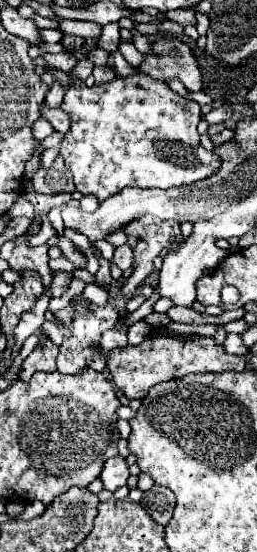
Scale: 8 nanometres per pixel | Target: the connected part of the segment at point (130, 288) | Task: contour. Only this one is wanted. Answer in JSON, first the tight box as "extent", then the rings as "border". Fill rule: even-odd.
{"extent":[123,216,179,296],"border":[[[145,216],[125,226],[127,232],[127,244],[135,250],[135,272],[129,276],[127,284],[123,286],[125,296],[133,296],[137,286],[153,272],[153,258],[161,254],[165,244],[171,236],[179,236],[179,222],[165,220],[153,216]]]}

